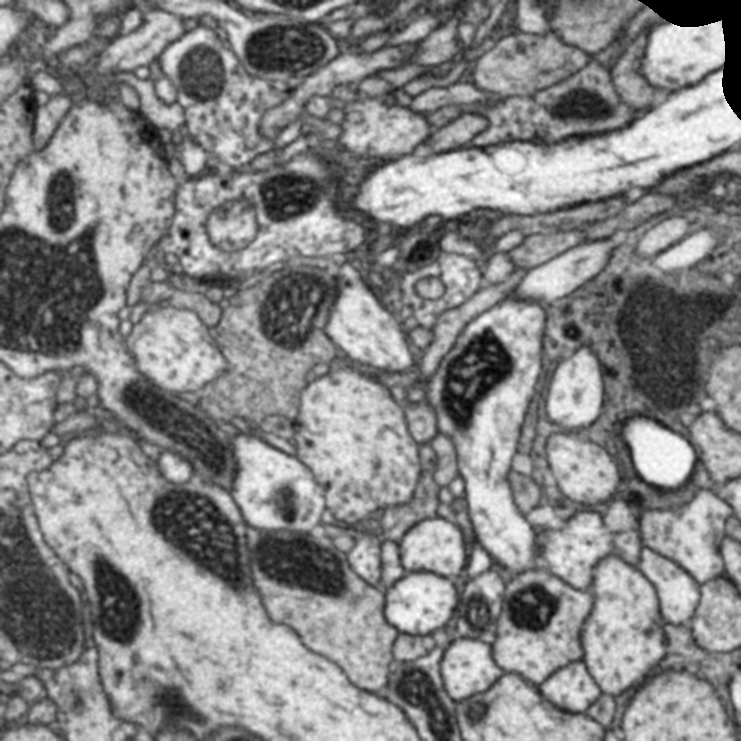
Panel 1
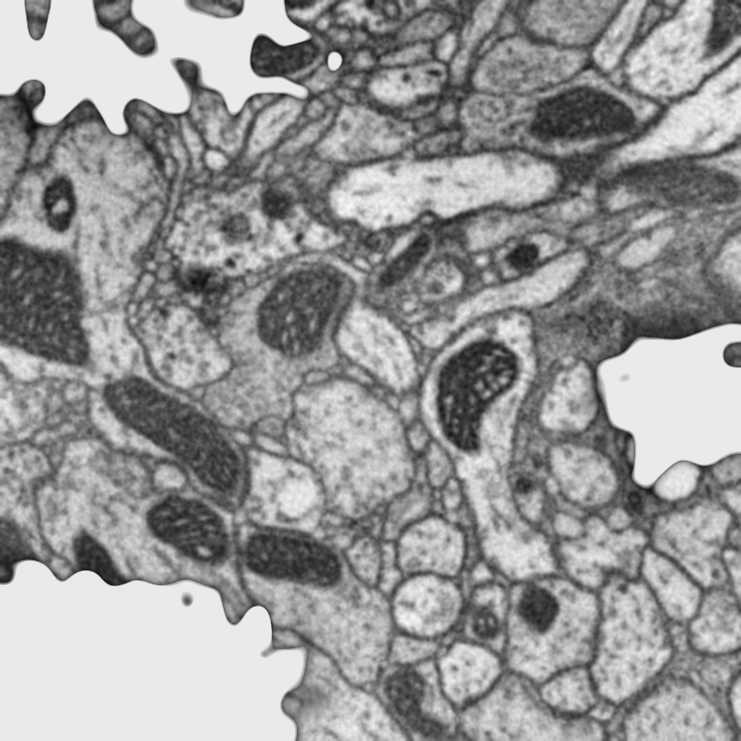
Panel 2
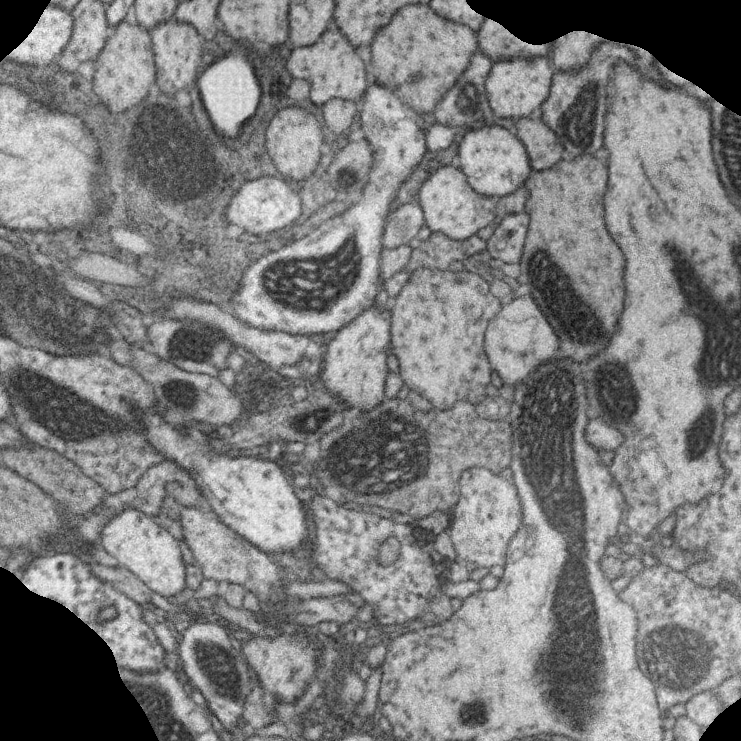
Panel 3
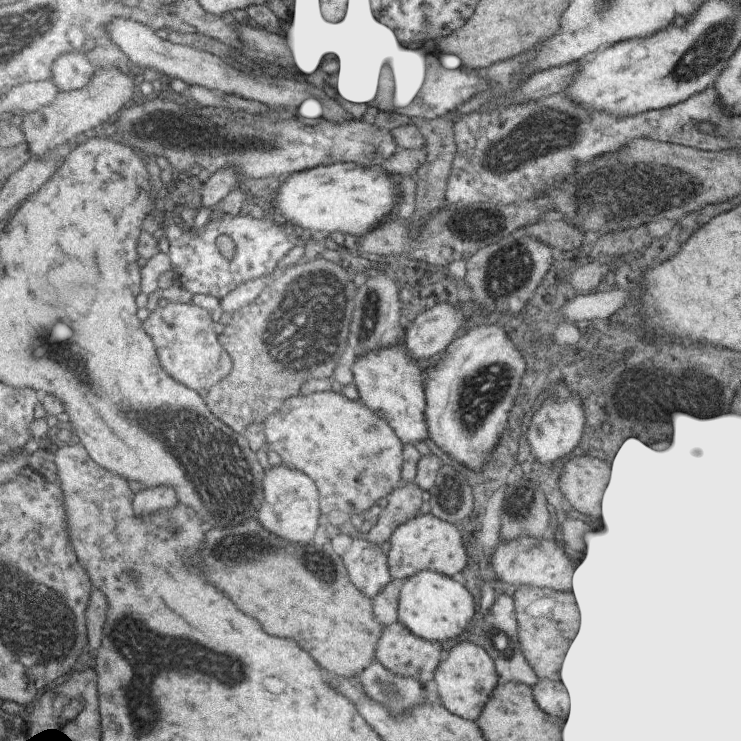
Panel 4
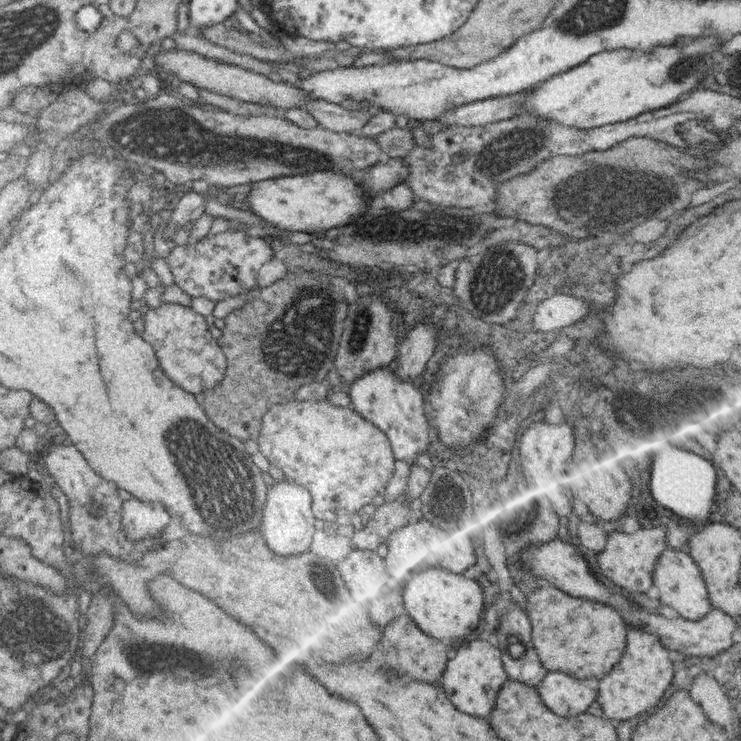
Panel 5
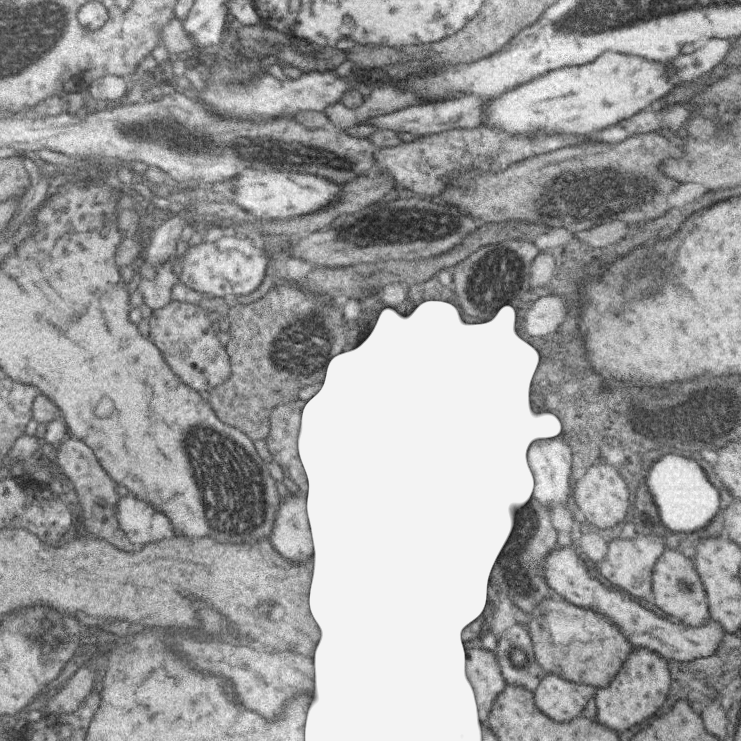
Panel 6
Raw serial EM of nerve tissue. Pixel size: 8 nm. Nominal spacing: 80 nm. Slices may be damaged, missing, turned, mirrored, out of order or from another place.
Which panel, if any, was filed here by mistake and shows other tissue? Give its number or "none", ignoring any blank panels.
none

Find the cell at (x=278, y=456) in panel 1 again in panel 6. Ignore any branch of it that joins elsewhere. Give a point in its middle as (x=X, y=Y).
(x=296, y=535)

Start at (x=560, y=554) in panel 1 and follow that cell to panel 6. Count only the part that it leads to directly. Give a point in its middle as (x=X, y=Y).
(x=628, y=564)

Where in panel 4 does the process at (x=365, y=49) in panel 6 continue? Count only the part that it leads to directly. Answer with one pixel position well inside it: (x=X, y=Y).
(x=514, y=14)

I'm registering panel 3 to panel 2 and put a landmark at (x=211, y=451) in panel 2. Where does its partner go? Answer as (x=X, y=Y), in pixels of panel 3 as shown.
(x=541, y=425)

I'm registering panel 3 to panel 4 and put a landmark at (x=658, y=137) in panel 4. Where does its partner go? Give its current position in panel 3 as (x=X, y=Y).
(x=2, y=334)

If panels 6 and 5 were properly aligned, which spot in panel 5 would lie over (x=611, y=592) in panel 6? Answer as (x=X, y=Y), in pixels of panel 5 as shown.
(x=616, y=589)

